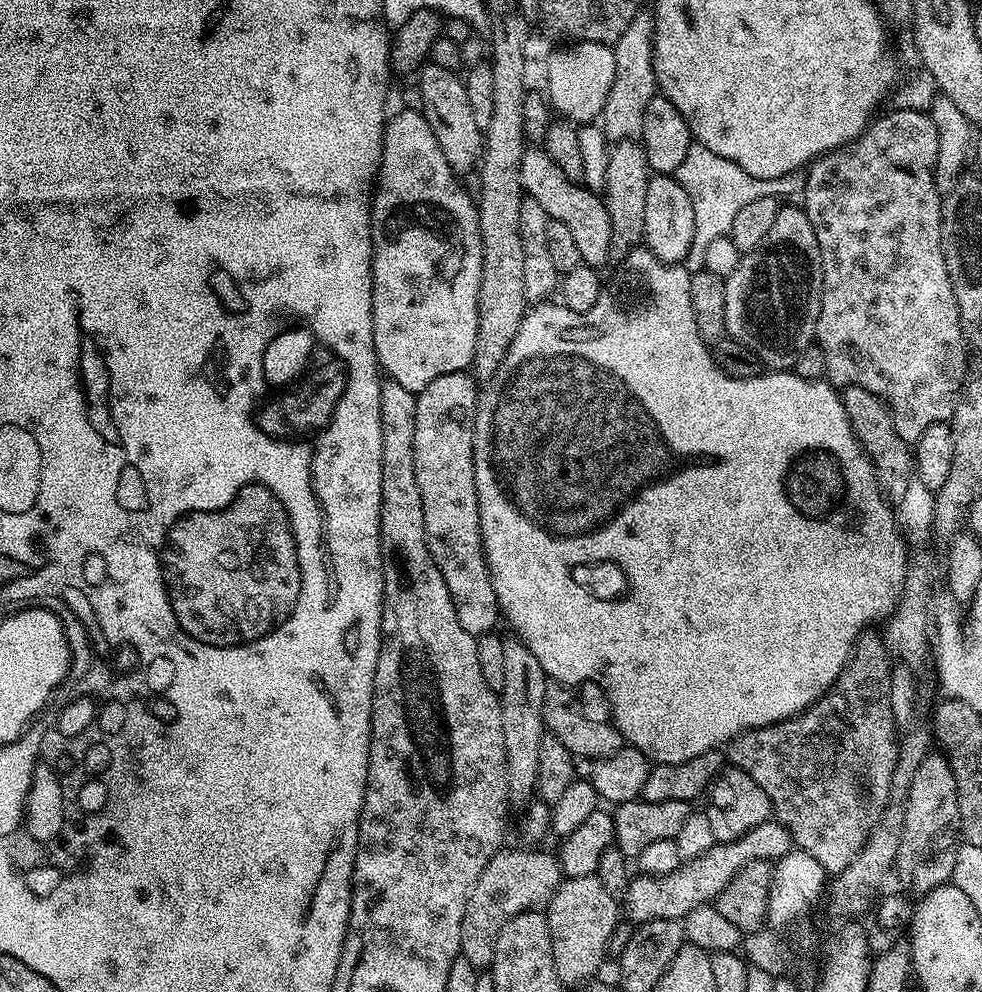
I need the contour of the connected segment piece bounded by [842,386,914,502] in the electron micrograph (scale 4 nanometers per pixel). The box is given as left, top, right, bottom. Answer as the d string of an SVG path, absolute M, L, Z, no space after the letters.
M850 386L843 389L842 399L852 432L872 462L872 469L876 472L881 492L889 501L900 501L914 472L914 452L909 441L898 434L888 405L879 396L870 394L870 390L862 390L862 386Z

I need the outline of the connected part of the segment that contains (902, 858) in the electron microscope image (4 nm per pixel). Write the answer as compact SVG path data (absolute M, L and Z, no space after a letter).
M939 751L922 757L912 772L908 793L903 793L902 799L902 842L898 842L894 876L900 879L906 891L913 892L913 897L919 898L949 883L956 861L960 815L954 776L948 759Z

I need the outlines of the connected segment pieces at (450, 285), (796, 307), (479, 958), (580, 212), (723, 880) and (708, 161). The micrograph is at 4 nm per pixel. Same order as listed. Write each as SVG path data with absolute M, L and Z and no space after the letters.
M409 110L391 117L385 123L378 183L372 198L372 333L376 358L383 375L398 382L398 386L406 386L406 390L411 392L418 394L423 388L430 386L434 378L442 378L442 374L472 368L474 342L478 332L478 290L482 282L482 234L477 207L477 201L467 192L457 173L446 162L442 146L438 146L438 138L434 138L434 130L430 130L430 122L426 122L423 111Z
M781 207L780 213L774 218L774 226L770 226L770 234L766 234L762 247L754 252L745 252L741 255L737 266L727 278L726 286L726 333L731 339L736 340L742 346L746 346L760 359L761 365L768 370L788 370L793 367L798 354L813 343L818 314L820 313L820 291L822 290L822 266L820 265L820 251L818 250L818 238L814 238L814 226L810 226L810 218L804 213L803 207Z
M508 847L499 848L490 862L486 862L478 882L474 882L472 893L468 895L462 918L460 955L478 970L491 969L498 930L518 914L543 909L562 883L560 861L555 851L531 852L528 848Z
M525 147L520 167L520 187L526 193L527 199L538 202L542 210L546 210L549 220L560 220L570 230L574 242L578 245L581 261L591 268L599 269L600 264L608 260L608 251L614 245L610 214L606 210L603 199L596 196L583 183L566 178L558 166L544 152L543 147Z
M769 818L740 838L734 838L730 842L713 844L710 850L706 850L700 856L687 861L686 866L679 872L671 872L665 876L637 875L629 883L628 891L622 897L622 908L628 911L627 919L642 925L648 920L678 920L683 921L684 916L700 908L701 905L715 901L716 896L724 889L750 862L766 860L775 862L785 852L793 851L792 835L787 832L775 818Z
M695 142L686 150L686 158L682 158L682 166L678 166L674 175L682 190L690 194L690 202L694 205L694 242L690 246L690 254L686 261L687 267L692 270L704 268L707 246L715 239L731 233L734 217L748 203L767 196L785 198L784 196L790 195L795 188L797 191L802 184L801 177L796 174L777 180L754 178L754 174L746 174L742 166L714 154L714 150L706 150L706 146Z

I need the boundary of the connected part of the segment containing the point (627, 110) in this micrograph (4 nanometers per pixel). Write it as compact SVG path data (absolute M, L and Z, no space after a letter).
M641 10L626 26L622 38L612 48L614 54L614 86L610 86L610 94L606 98L606 106L602 113L604 132L609 141L636 140L642 130L642 110L646 110L646 102L658 95L654 62L652 61L652 26L654 16L651 11Z

